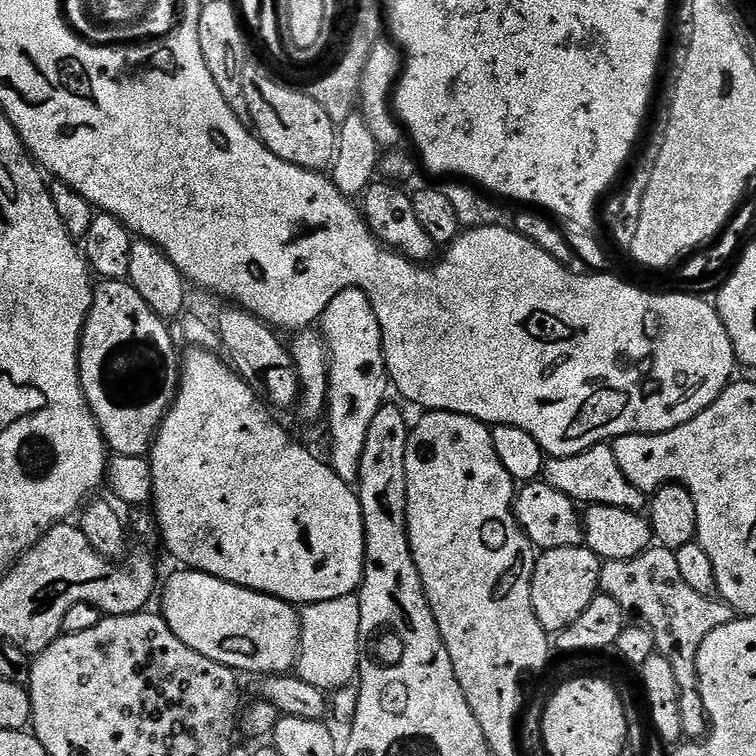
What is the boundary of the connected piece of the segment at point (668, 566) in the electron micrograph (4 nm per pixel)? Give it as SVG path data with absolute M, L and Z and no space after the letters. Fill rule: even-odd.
M653 546L629 560L606 560L600 565L600 592L614 598L625 614L639 618L654 634L656 651L670 662L674 678L678 678L678 706L682 706L682 734L684 740L703 740L708 734L708 715L698 686L696 659L706 634L726 626L734 619L734 610L719 598L703 596L680 569L675 551Z

